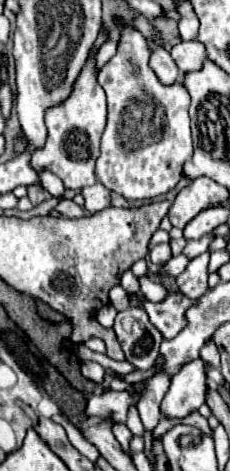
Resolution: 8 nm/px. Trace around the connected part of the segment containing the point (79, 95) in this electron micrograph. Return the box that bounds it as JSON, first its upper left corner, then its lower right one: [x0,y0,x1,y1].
[32,56,106,190]

